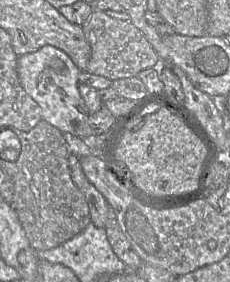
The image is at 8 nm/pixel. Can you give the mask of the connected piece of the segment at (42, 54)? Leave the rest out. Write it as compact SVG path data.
M45 45L39 50L18 57L17 71L24 90L40 106L42 119L61 132L71 133L79 138L92 136L89 125L89 112L78 90L78 77L81 70L62 50Z

